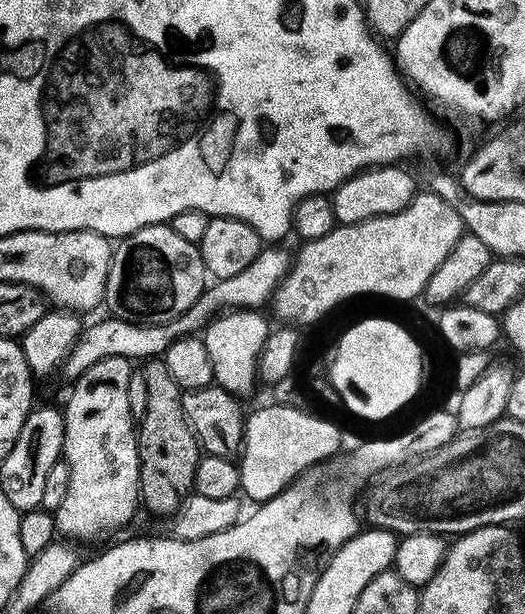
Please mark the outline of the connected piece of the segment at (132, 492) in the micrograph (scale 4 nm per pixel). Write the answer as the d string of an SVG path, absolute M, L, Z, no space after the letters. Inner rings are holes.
M108 358L107 360L103 360L102 362L96 362L94 366L92 366L91 368L87 368L87 372L83 372L80 378L76 379L76 381L72 383L73 391L70 392L69 399L66 400L65 406L63 405L63 413L65 415L65 448L63 451L63 460L71 468L71 488L67 492L67 497L64 498L61 507L56 510L55 517L57 519L57 529L58 531L63 532L66 539L77 540L73 538L97 538L100 536L100 534L109 534L112 532L112 530L121 530L124 528L125 525L128 524L129 521L132 520L133 513L135 513L136 510L139 510L139 483L141 481L141 461L139 460L139 456L137 455L137 426L135 425L135 415L133 415L133 413L131 412L131 400L127 396L127 388L131 384L131 376L135 373L135 370L134 367L129 366L132 365L130 359L127 358Z

